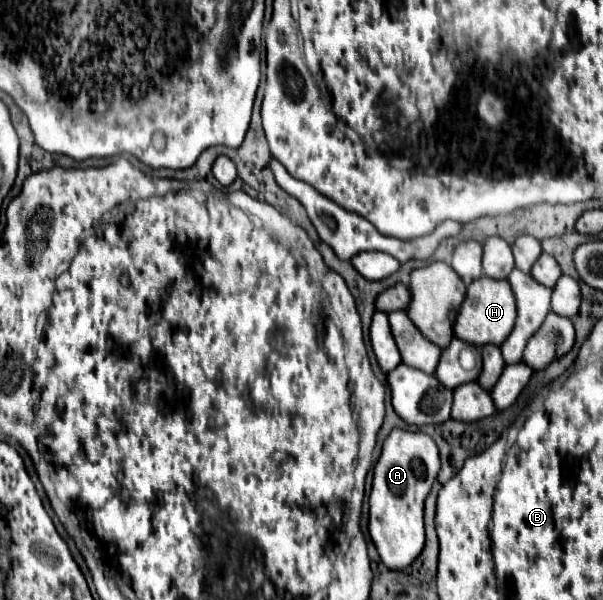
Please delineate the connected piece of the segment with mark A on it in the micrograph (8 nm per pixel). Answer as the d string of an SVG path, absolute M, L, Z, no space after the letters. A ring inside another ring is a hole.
M393 429L383 443L381 457L373 471L373 489L369 497L369 535L381 555L381 561L395 571L409 567L425 543L423 503L441 469L439 447L433 437L421 431Z

